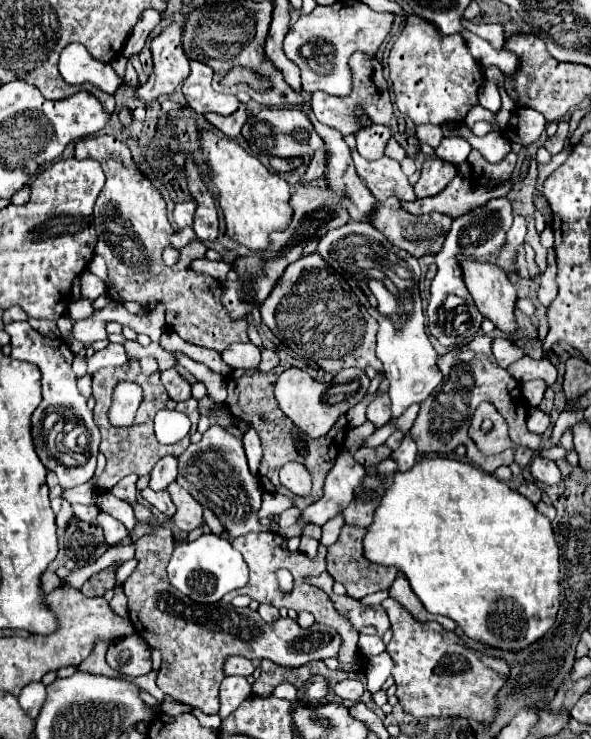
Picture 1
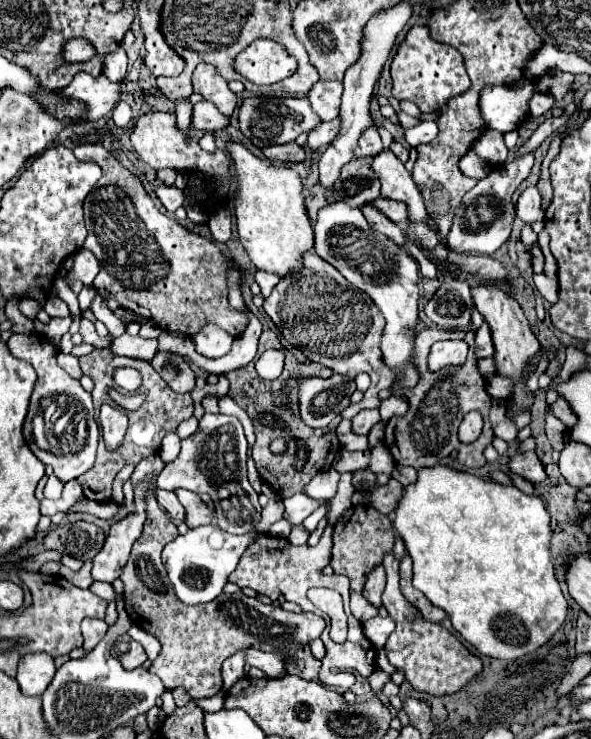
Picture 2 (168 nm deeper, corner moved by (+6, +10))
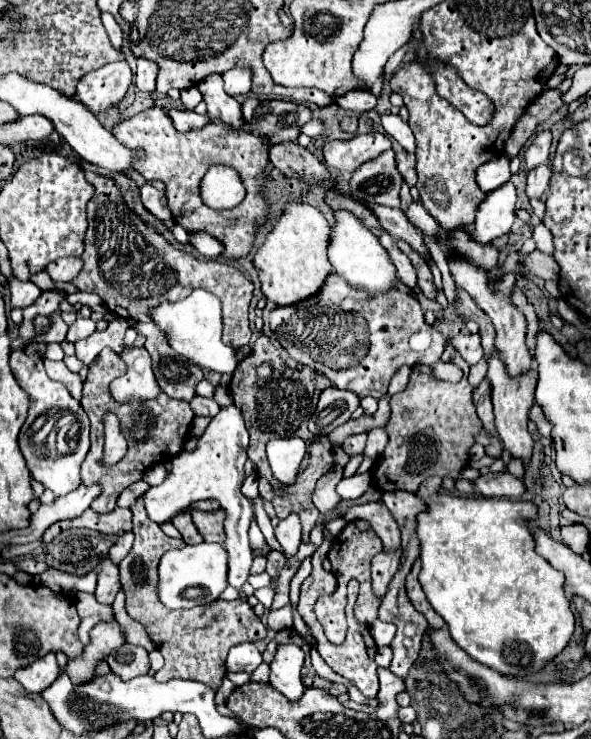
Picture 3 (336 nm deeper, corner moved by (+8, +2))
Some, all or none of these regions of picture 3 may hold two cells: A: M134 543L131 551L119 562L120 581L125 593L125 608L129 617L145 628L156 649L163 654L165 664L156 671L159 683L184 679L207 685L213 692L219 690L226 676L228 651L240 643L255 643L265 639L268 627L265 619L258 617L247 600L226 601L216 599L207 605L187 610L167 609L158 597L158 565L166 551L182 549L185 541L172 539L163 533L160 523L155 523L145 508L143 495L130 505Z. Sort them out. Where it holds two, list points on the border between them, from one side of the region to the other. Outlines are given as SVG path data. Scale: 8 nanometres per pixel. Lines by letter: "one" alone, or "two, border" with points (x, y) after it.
A: one

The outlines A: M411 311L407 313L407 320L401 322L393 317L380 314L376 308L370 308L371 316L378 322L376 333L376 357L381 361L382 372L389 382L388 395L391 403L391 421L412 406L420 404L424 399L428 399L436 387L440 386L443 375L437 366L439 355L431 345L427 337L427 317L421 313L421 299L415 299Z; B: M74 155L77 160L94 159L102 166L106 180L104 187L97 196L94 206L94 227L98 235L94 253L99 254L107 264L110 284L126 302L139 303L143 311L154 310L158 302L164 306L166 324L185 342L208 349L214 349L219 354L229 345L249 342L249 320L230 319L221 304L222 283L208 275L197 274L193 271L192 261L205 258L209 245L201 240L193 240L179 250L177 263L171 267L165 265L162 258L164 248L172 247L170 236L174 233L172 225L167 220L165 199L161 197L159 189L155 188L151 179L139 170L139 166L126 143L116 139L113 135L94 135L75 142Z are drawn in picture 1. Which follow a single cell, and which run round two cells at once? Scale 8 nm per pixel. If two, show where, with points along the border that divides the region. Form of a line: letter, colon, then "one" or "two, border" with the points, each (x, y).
A: one
B: one

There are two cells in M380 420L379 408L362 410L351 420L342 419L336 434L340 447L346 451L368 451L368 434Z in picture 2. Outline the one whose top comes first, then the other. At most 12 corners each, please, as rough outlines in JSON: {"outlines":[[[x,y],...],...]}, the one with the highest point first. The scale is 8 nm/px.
{"outlines":[[[379,408],[362,410],[351,421],[356,435],[368,436]],[[342,419],[336,430],[346,451],[368,451],[368,436],[356,435],[351,421]]]}

